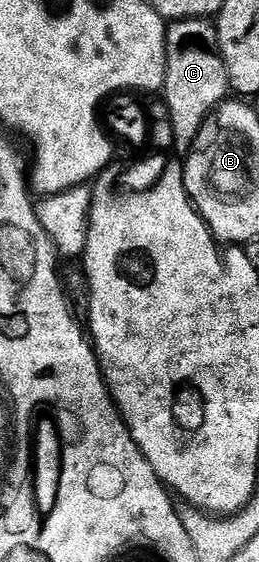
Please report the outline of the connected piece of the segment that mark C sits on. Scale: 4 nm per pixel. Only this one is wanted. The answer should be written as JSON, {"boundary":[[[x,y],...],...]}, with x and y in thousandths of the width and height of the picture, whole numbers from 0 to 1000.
{"boundary":[[[699,32],[664,37],[645,48],[645,126],[637,128],[622,174],[653,192],[680,269],[734,269],[737,260],[753,254],[753,246],[792,221],[792,214],[846,194],[880,167],[876,130],[861,101],[846,96],[846,66],[830,55],[830,39],[792,32]]]}

